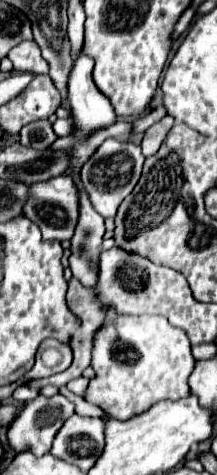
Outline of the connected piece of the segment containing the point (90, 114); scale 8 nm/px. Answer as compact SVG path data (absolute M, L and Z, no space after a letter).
M79 54L69 76L69 104L77 124L77 136L55 140L49 150L61 150L65 146L71 146L71 142L77 142L77 138L83 138L85 134L91 134L93 130L111 126L115 122L113 106L93 84L91 72L93 58Z

